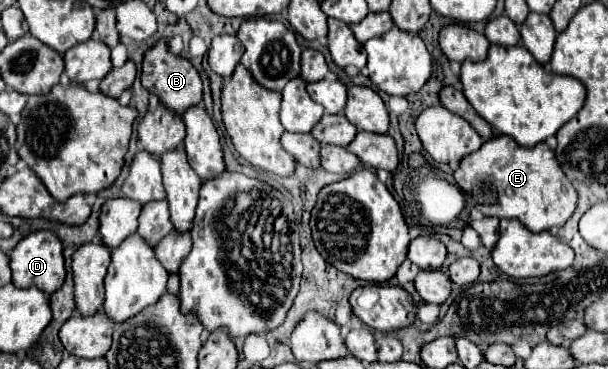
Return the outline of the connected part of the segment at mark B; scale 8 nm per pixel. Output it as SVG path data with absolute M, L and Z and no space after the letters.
M163 39L145 53L141 83L143 83L143 87L149 93L157 95L157 99L169 111L173 111L175 115L183 115L189 107L195 107L201 101L201 87L203 87L203 83L201 83L201 77L199 77L197 69L187 59L171 55L167 51L167 41L163 41Z

